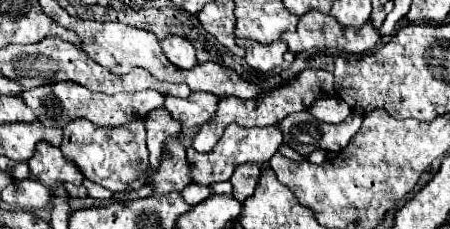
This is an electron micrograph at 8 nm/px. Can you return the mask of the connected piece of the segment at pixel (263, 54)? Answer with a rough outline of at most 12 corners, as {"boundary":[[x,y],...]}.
{"boundary":[[238,39],[246,49],[246,63],[258,71],[282,65],[282,39],[262,45]]}

